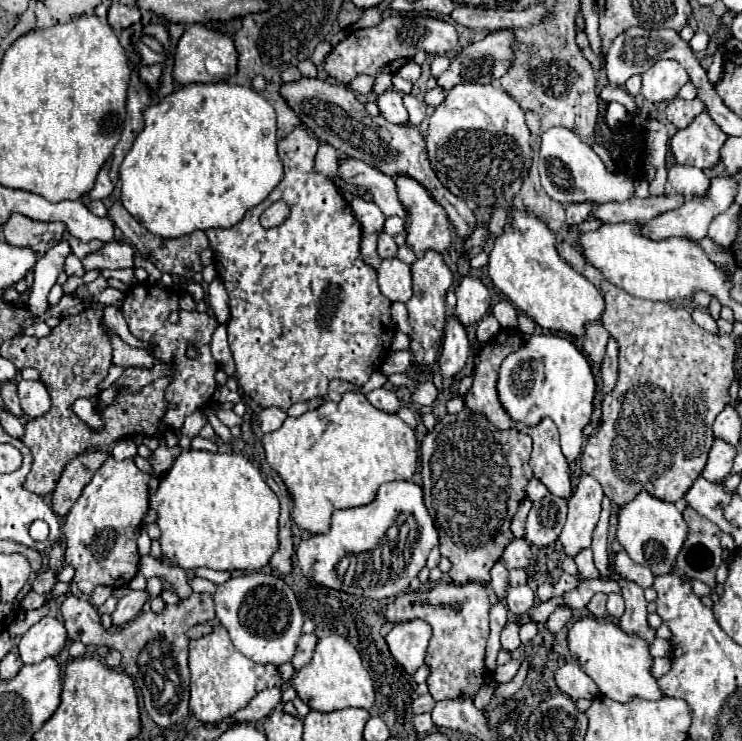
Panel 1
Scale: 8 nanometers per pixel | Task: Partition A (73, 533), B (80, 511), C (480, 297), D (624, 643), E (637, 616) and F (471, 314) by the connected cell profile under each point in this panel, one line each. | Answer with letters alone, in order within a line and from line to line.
A B
C F
D
E

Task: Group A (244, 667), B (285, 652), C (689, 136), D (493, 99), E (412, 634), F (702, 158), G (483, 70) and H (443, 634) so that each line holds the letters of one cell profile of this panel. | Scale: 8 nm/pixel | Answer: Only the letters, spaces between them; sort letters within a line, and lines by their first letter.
A
B
C F
D
E
G
H

